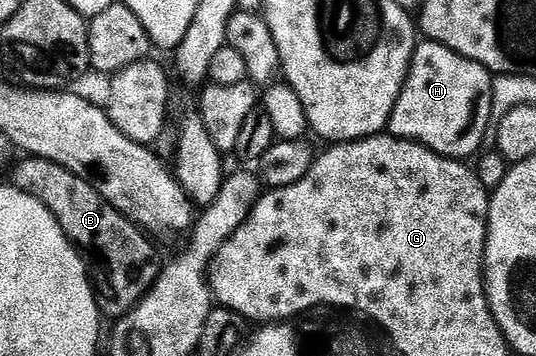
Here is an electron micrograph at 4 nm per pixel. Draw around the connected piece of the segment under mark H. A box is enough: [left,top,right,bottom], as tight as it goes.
[390,42,492,160]

